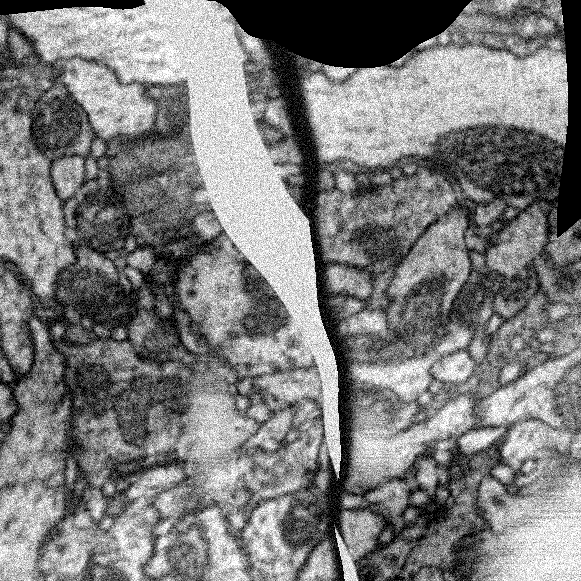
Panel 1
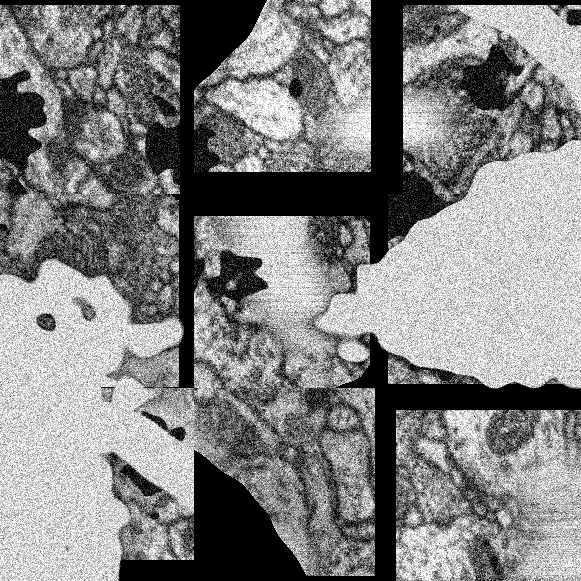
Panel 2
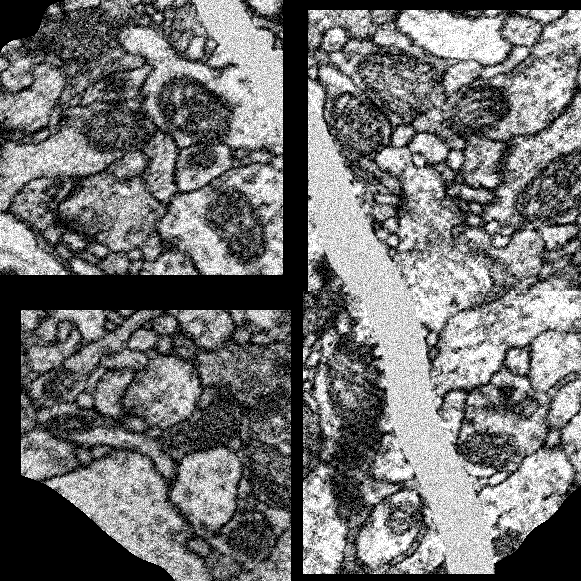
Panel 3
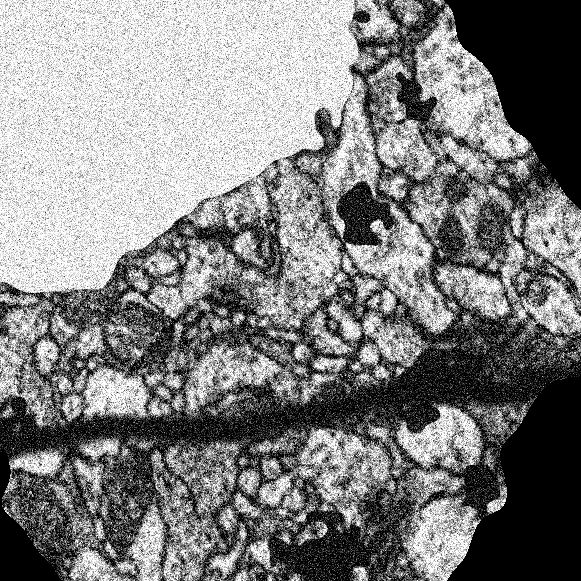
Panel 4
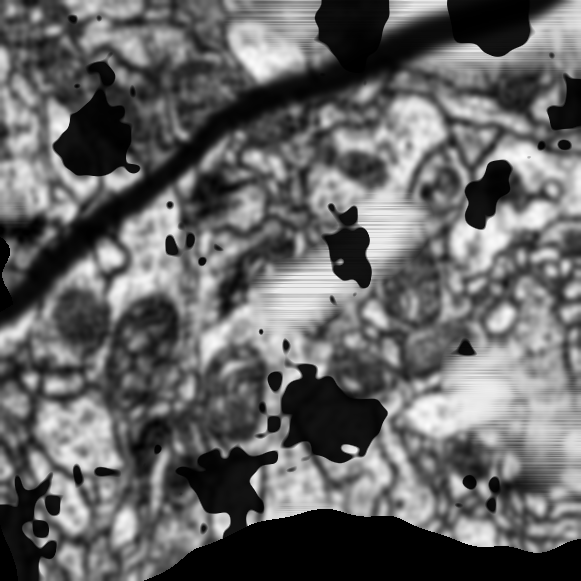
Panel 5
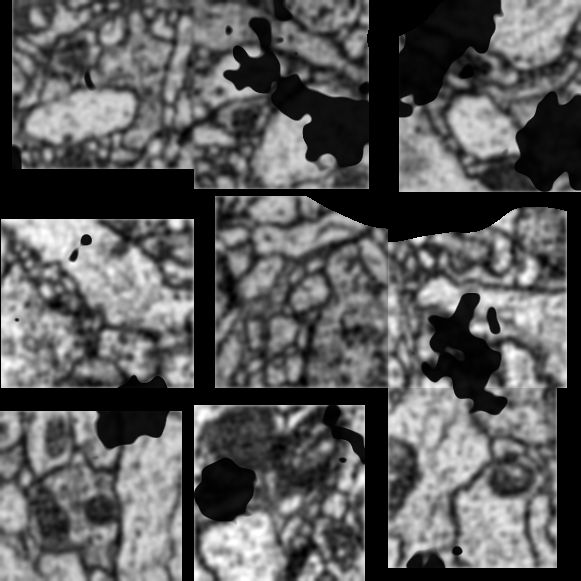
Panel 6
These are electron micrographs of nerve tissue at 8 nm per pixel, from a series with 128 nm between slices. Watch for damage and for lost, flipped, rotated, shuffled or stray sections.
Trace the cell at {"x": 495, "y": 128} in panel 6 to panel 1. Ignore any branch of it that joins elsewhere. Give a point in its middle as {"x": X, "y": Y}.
{"x": 117, "y": 111}

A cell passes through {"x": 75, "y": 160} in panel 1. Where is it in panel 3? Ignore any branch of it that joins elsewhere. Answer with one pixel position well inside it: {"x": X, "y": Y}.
{"x": 278, "y": 519}

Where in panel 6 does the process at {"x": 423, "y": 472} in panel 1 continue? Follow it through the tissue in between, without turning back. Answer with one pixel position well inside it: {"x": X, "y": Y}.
{"x": 113, "y": 31}

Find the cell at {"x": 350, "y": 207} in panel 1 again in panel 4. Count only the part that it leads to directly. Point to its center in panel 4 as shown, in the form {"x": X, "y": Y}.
{"x": 208, "y": 471}

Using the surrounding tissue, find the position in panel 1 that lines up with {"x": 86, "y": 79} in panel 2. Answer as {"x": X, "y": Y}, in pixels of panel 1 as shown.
{"x": 101, "y": 510}

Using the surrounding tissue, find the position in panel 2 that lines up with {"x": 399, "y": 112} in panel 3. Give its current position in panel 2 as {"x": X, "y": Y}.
{"x": 443, "y": 144}

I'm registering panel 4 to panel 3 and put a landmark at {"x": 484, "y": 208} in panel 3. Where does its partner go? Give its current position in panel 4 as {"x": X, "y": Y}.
{"x": 231, "y": 214}

